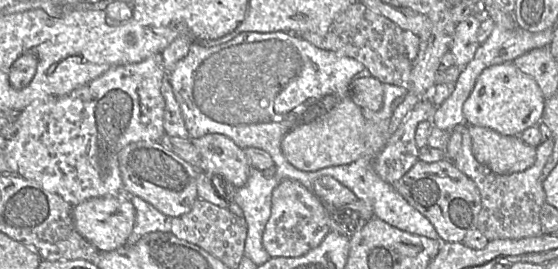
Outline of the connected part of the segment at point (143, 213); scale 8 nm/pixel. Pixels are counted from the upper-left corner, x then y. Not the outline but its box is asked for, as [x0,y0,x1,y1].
[126,195,172,245]

